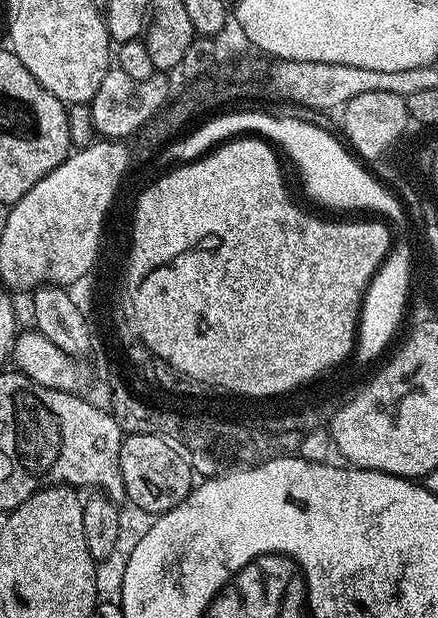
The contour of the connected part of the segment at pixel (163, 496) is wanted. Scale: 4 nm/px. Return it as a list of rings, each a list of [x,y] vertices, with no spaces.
[[[133,433],[124,435],[119,451],[119,479],[123,482],[123,492],[132,504],[152,514],[162,514],[176,508],[191,493],[193,471],[191,461],[166,436],[153,433]]]

